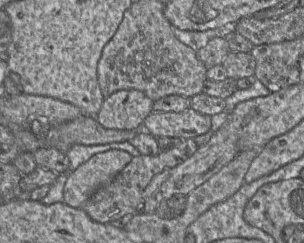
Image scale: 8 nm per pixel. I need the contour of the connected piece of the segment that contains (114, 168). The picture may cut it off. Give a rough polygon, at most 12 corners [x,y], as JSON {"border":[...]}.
{"border":[[111,149],[68,173],[63,201],[82,208],[132,158]]}

